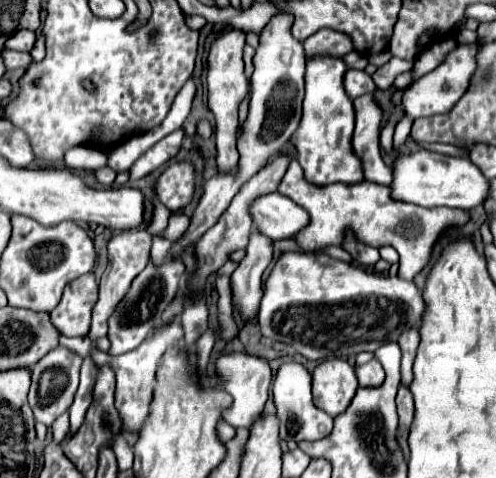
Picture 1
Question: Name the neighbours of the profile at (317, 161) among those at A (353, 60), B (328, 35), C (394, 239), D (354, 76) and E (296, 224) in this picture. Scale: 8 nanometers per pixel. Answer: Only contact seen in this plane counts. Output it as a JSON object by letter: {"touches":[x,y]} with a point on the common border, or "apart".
{"A":{"touches":[344,62]},"B":{"touches":[325,55]},"C":{"touches":[326,184]},"D":{"touches":[344,88]},"E":"apart"}

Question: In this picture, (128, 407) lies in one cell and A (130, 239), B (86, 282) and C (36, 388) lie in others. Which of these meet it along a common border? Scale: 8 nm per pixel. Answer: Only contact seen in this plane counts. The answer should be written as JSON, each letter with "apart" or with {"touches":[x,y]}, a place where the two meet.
{"A":{"touches":[91,341]},"B":{"touches":[72,336]},"C":{"touches":[72,350]}}

